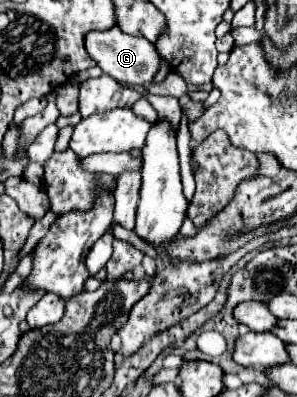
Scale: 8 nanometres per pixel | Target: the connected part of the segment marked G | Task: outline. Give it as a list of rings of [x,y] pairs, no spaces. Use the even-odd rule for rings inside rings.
[[[118,26],[104,30],[104,32],[88,32],[86,50],[96,60],[96,64],[102,68],[104,74],[112,76],[118,82],[126,82],[130,86],[152,84],[156,72],[160,70],[160,62],[162,62],[154,44],[150,44],[146,38],[136,38],[136,36],[124,34]]]

